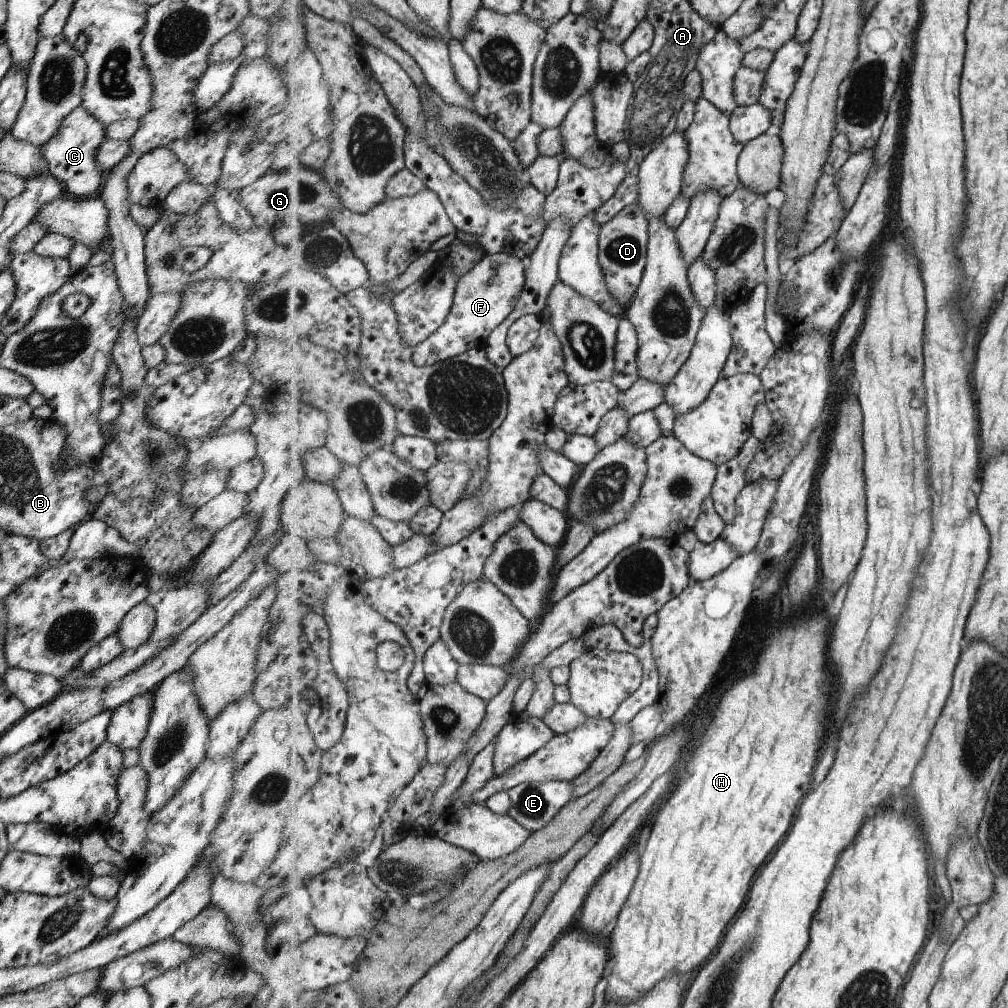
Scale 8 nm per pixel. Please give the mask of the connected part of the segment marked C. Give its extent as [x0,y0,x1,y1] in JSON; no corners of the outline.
[39,105,105,199]

